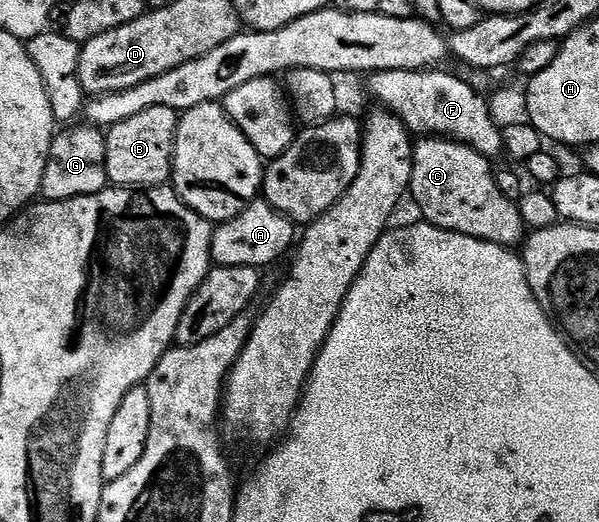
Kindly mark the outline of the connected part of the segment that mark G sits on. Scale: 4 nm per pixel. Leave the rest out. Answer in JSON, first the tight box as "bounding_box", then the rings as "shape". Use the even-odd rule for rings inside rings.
{"bounding_box":[42,123,108,201],"shape":[[[90,123],[82,124],[63,127],[56,132],[53,147],[49,151],[49,163],[45,167],[42,200],[64,201],[81,195],[93,195],[108,188],[107,139],[104,130]]]}

